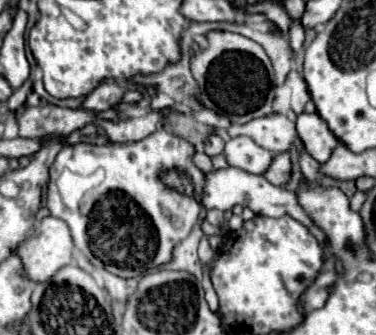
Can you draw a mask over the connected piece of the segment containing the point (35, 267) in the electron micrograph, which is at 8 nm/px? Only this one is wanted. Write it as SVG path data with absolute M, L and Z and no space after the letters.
M48 215L36 225L34 235L20 243L18 255L32 281L46 281L46 277L52 277L62 265L70 263L72 249L74 243L68 225Z

